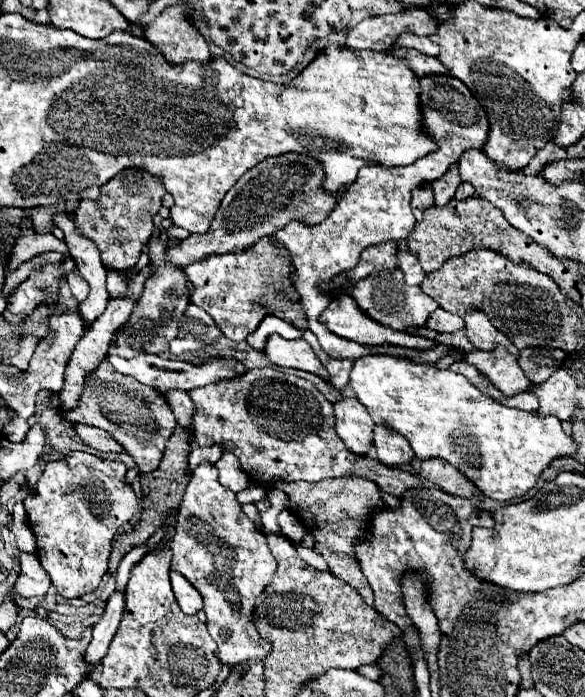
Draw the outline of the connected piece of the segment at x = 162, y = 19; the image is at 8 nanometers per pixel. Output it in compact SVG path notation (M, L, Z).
M190 3L170 5L144 31L144 37L156 43L168 61L184 63L184 59L192 59L206 63L210 59L208 43L196 29L192 13L194 7Z

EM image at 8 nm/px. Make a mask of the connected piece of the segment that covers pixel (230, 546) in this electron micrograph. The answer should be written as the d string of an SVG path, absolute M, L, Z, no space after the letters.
M200 463L188 481L186 493L182 497L178 517L176 517L176 535L170 543L172 549L172 569L182 573L190 579L190 583L200 591L204 599L204 611L206 611L206 627L212 639L216 641L216 657L222 665L226 665L230 671L234 671L236 665L248 663L248 661L264 661L270 653L270 643L258 637L258 631L252 623L252 611L256 597L266 589L272 575L276 573L276 559L272 557L266 535L258 531L258 527L246 517L242 511L242 505L236 499L236 493L228 487L224 487L218 481L218 471L214 463Z

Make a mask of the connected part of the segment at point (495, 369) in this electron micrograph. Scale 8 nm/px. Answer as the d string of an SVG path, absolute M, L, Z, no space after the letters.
M500 345L492 351L466 351L466 353L450 347L450 355L456 355L458 361L474 365L504 395L516 395L532 385L518 367L516 357L512 357Z

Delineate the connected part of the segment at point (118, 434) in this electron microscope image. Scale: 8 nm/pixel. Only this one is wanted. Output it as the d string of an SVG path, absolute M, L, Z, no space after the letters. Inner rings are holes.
M106 359L86 375L78 407L64 411L60 405L56 405L56 409L70 423L78 421L108 431L136 461L142 473L152 473L158 467L164 453L164 445L176 427L172 409L168 407L168 401L162 393L142 385L130 375L114 371L114 367Z

